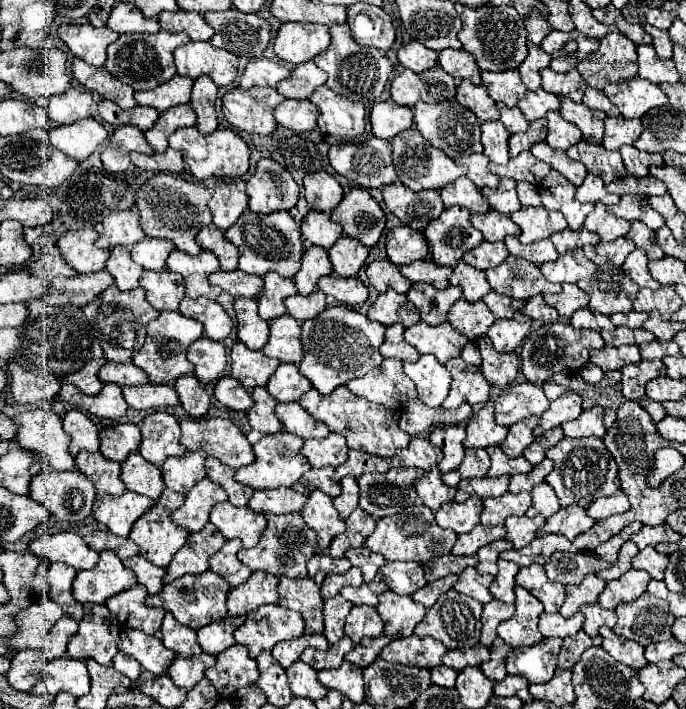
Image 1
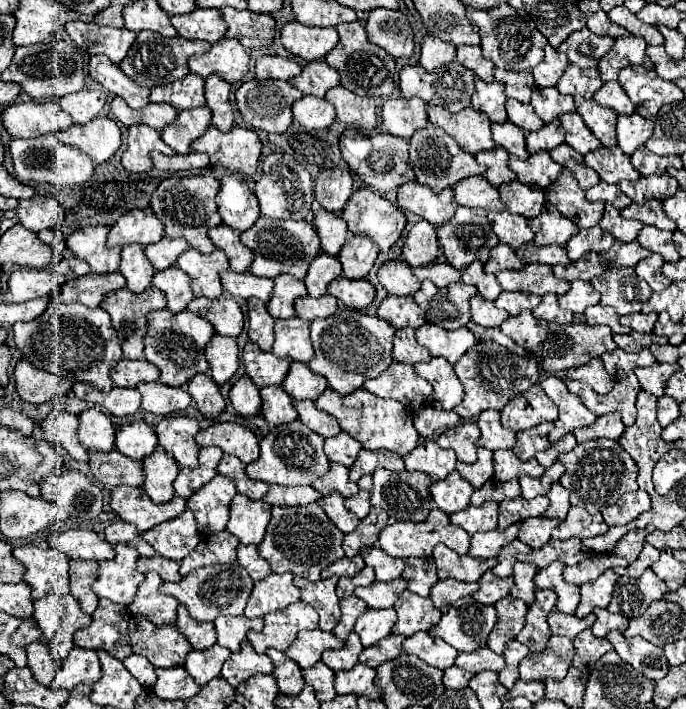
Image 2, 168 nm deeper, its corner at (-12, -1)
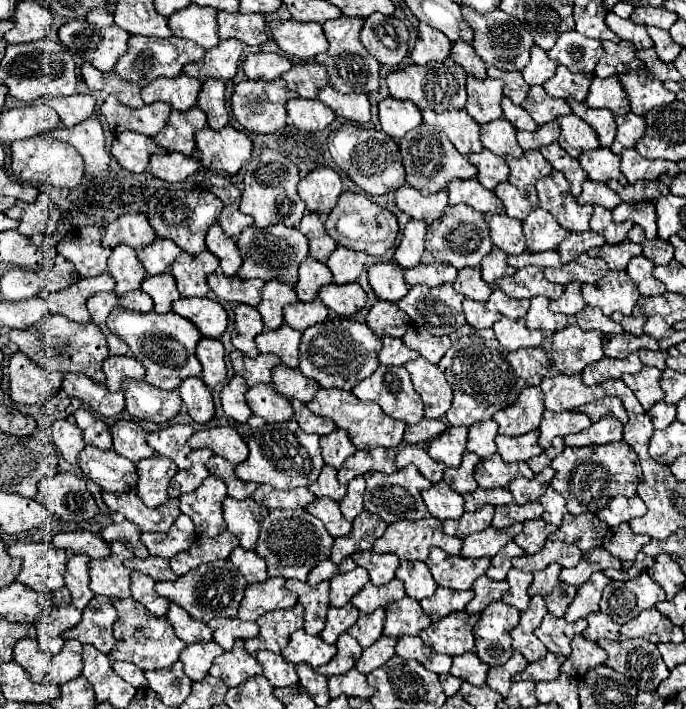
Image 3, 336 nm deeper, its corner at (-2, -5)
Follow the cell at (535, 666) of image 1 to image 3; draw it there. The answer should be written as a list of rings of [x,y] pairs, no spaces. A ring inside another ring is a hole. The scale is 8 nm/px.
[[[548,653],[544,659],[528,663],[528,667],[520,673],[514,675],[516,681],[552,681],[558,677],[560,673],[560,665],[566,661],[564,655],[556,655],[556,653]]]

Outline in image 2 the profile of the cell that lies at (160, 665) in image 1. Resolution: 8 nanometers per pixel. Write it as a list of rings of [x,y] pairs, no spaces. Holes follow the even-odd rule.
[[[134,619],[128,629],[132,649],[136,655],[144,655],[154,667],[184,665],[184,659],[192,645],[178,633],[176,625],[154,625],[150,621]]]

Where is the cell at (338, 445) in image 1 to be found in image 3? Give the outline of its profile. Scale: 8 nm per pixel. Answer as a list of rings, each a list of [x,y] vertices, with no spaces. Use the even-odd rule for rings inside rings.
[[[334,429],[332,433],[320,437],[320,447],[322,447],[324,463],[334,469],[340,469],[342,463],[346,461],[346,457],[350,457],[356,451],[356,447],[348,439],[346,431],[342,431],[342,429]]]

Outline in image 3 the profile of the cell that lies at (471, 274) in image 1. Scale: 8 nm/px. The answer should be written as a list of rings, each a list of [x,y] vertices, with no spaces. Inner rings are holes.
[[[466,267],[458,271],[458,277],[454,281],[454,289],[458,293],[464,293],[466,297],[478,301],[478,303],[486,303],[492,287],[480,277],[480,267]]]

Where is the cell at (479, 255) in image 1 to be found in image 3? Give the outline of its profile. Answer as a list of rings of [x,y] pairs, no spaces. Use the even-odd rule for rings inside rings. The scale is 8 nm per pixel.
[[[494,247],[494,249],[482,259],[480,269],[482,269],[482,279],[484,279],[486,283],[490,283],[490,285],[492,285],[496,279],[500,279],[500,277],[506,277],[506,275],[514,275],[514,273],[516,273],[516,269],[506,263],[506,253],[504,253],[502,249],[498,249],[498,247]]]

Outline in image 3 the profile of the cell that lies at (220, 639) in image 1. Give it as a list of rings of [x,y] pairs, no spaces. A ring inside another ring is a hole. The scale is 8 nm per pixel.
[[[218,617],[218,619],[212,619],[208,623],[214,631],[214,643],[218,643],[224,651],[230,651],[232,649],[232,643],[236,639],[250,639],[254,635],[258,635],[258,625],[252,623],[252,621],[240,621],[238,617],[236,619],[224,619],[224,617]]]

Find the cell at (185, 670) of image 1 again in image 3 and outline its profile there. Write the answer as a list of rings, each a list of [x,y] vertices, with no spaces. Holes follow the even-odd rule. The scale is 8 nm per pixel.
[[[212,641],[186,645],[186,649],[180,653],[180,661],[184,663],[184,673],[192,681],[202,681],[208,675],[214,657],[218,657],[222,653],[224,651],[218,645],[214,645]]]

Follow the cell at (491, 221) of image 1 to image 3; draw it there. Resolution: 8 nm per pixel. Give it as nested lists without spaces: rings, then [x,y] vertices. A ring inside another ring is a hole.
[[[486,215],[486,223],[490,229],[490,239],[496,247],[500,247],[502,251],[506,251],[508,255],[518,255],[526,249],[524,245],[524,233],[522,233],[522,225],[518,219],[506,217],[502,215]]]

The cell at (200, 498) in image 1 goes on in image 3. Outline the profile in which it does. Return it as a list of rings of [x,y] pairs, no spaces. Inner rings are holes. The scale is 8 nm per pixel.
[[[210,475],[196,491],[180,497],[180,511],[194,521],[198,537],[216,537],[226,531],[222,517],[222,501],[226,497],[226,483]]]

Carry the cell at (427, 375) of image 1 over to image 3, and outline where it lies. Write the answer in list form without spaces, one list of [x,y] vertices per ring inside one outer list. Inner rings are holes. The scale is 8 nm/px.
[[[418,357],[406,365],[414,389],[420,393],[424,401],[424,417],[426,419],[442,419],[452,405],[452,389],[438,369],[438,365],[428,363],[426,359]]]

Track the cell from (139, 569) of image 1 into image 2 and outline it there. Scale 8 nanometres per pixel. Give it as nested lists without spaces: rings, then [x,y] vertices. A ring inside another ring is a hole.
[[[154,555],[154,557],[140,557],[136,563],[136,569],[140,573],[148,573],[148,571],[156,571],[164,581],[172,581],[178,583],[182,579],[182,575],[178,573],[178,563],[172,559],[166,559],[162,555]]]

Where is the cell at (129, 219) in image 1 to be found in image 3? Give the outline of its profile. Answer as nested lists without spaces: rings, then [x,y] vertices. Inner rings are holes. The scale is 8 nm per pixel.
[[[126,213],[112,221],[102,237],[102,247],[116,247],[116,245],[130,245],[132,249],[140,249],[150,245],[156,239],[154,229],[150,227],[146,215],[142,213]]]

